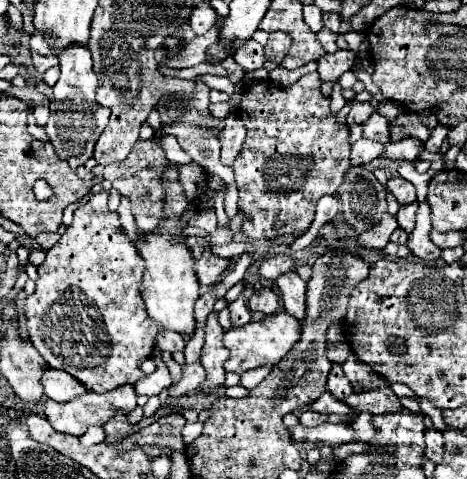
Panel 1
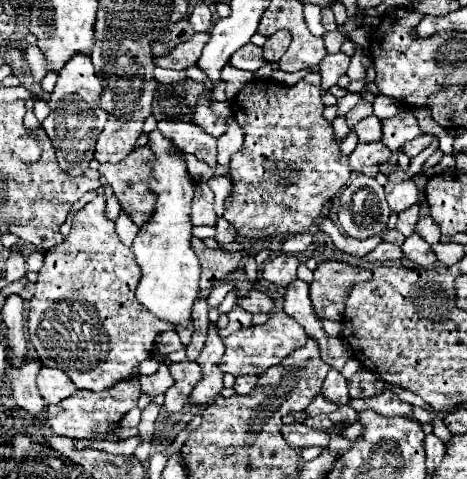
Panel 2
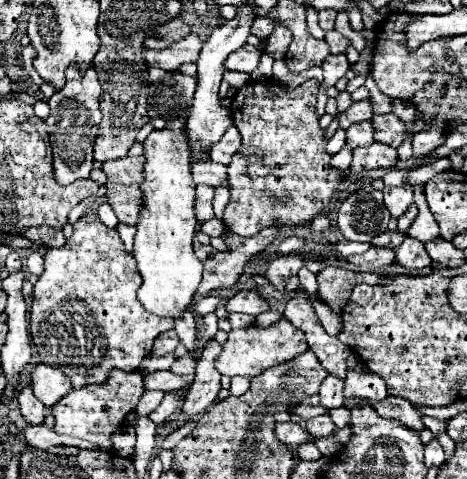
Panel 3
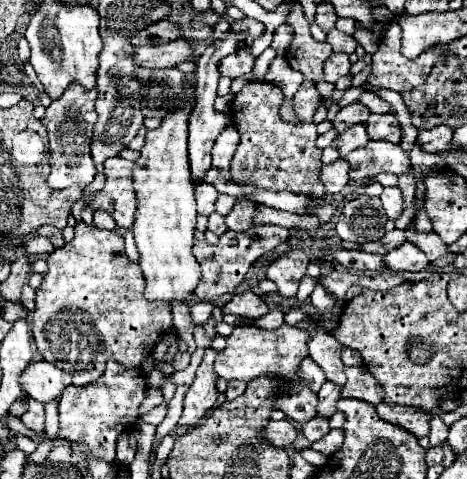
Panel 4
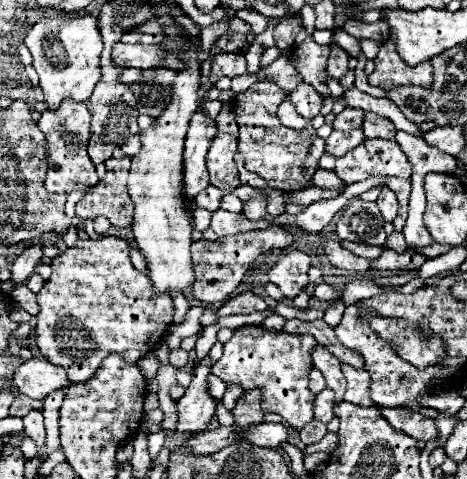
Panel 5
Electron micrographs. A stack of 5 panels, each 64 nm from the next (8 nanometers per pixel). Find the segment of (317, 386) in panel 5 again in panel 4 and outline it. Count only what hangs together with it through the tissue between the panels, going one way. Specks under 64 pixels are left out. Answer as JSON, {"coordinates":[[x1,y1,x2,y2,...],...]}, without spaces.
{"coordinates":[[304,358,300,364,300,374,302,380,308,388,312,388,312,392,318,392,322,388,322,384,326,382,326,376,322,372,322,368,312,360,312,358]]}

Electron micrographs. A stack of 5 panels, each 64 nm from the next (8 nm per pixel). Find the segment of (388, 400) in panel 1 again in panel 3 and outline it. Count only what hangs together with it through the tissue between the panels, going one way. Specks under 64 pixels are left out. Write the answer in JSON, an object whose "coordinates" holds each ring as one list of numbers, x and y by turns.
{"coordinates":[[386,396,382,402,374,402,374,408,380,416,388,418,388,420,400,420,404,426,412,428,412,430,424,430,424,422,420,412,404,398,396,398,396,396]]}

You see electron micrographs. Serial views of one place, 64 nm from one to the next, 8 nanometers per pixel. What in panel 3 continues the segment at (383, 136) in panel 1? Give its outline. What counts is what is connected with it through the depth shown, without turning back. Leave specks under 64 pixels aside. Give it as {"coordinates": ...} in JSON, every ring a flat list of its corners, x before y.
{"coordinates":[[368,120,356,122,346,130,346,144,348,148,358,148,358,146,368,146,374,142,374,130]]}

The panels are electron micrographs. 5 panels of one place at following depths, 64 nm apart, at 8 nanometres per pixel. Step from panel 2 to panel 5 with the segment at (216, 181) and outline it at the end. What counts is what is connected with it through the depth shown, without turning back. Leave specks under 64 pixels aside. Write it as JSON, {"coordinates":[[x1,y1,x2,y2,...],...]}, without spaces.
{"coordinates":[[227,194,222,199,220,208,232,213,242,212,242,201,234,194]]}

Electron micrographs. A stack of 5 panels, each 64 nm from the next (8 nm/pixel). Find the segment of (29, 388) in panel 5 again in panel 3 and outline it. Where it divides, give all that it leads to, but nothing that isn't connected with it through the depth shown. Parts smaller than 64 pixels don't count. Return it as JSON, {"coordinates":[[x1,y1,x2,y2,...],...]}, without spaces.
{"coordinates":[[38,364,30,370,30,386,34,396,46,406,54,406,72,390,72,384,62,370,46,364]]}

